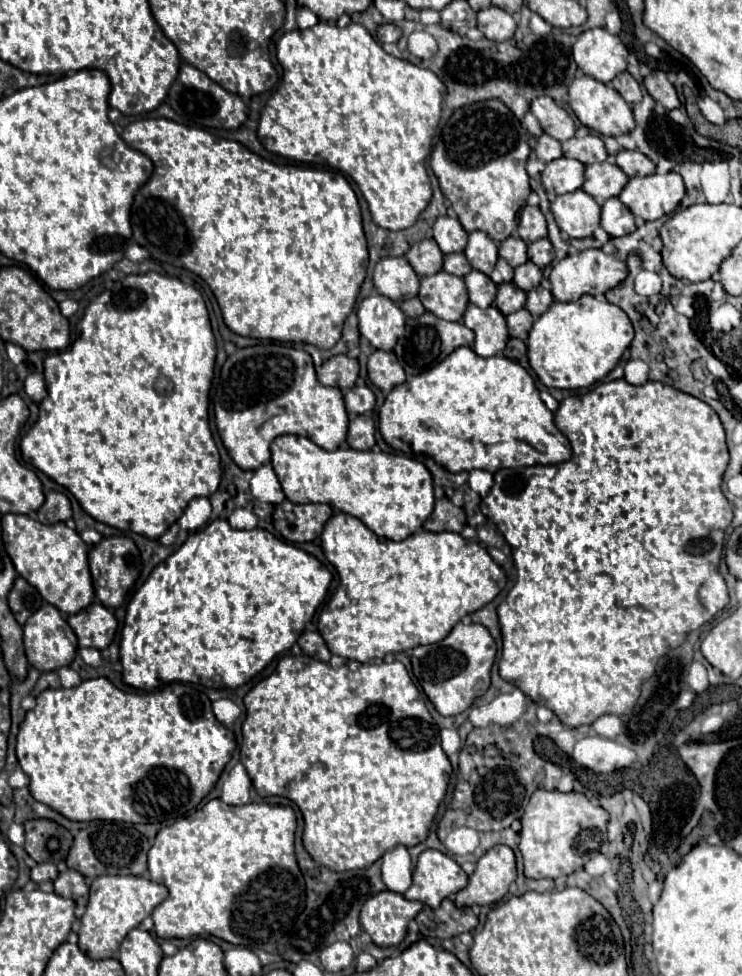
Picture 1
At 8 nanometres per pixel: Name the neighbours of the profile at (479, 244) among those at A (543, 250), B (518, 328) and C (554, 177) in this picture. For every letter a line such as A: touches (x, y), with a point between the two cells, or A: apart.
A: apart
B: apart
C: apart

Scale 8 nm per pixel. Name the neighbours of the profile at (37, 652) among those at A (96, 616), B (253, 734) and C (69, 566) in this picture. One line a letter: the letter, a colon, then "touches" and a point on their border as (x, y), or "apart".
A: touches (72, 630)
B: apart
C: touches (55, 607)

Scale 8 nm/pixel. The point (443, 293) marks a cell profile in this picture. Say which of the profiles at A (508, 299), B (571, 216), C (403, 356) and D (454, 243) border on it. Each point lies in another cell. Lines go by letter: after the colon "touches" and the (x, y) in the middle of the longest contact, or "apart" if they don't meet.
A: apart
B: apart
C: touches (441, 317)
D: apart

